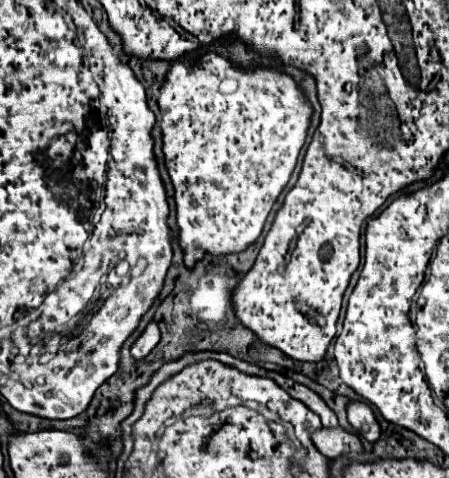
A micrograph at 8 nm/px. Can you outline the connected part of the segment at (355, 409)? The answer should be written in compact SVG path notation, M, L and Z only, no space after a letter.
M352 402L348 406L348 422L368 442L376 442L380 438L380 426L378 426L378 422L374 418L374 412L368 404Z

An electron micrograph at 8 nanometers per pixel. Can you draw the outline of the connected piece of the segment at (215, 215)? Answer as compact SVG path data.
M216 52L199 56L192 65L176 62L156 100L161 116L156 125L162 131L166 168L176 192L176 222L186 266L194 266L206 252L242 252L260 236L272 204L290 180L296 156L306 140L312 106L288 74L258 68L242 70Z

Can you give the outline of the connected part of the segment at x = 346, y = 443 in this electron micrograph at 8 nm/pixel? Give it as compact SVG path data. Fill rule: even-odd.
M340 426L338 428L320 428L312 434L312 442L314 446L326 456L326 458L340 458L340 456L346 456L346 454L360 454L364 448L362 448L362 442L356 434L352 432L346 432L342 430Z

